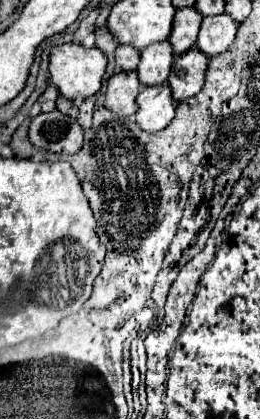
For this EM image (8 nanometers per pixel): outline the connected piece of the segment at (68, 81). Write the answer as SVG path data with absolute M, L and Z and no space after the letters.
M62 43L50 51L50 81L66 99L86 99L102 87L108 59L98 49Z

